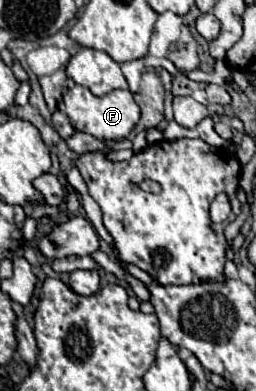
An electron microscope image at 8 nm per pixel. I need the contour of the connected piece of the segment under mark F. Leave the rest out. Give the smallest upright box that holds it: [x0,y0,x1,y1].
[63,86,141,140]

